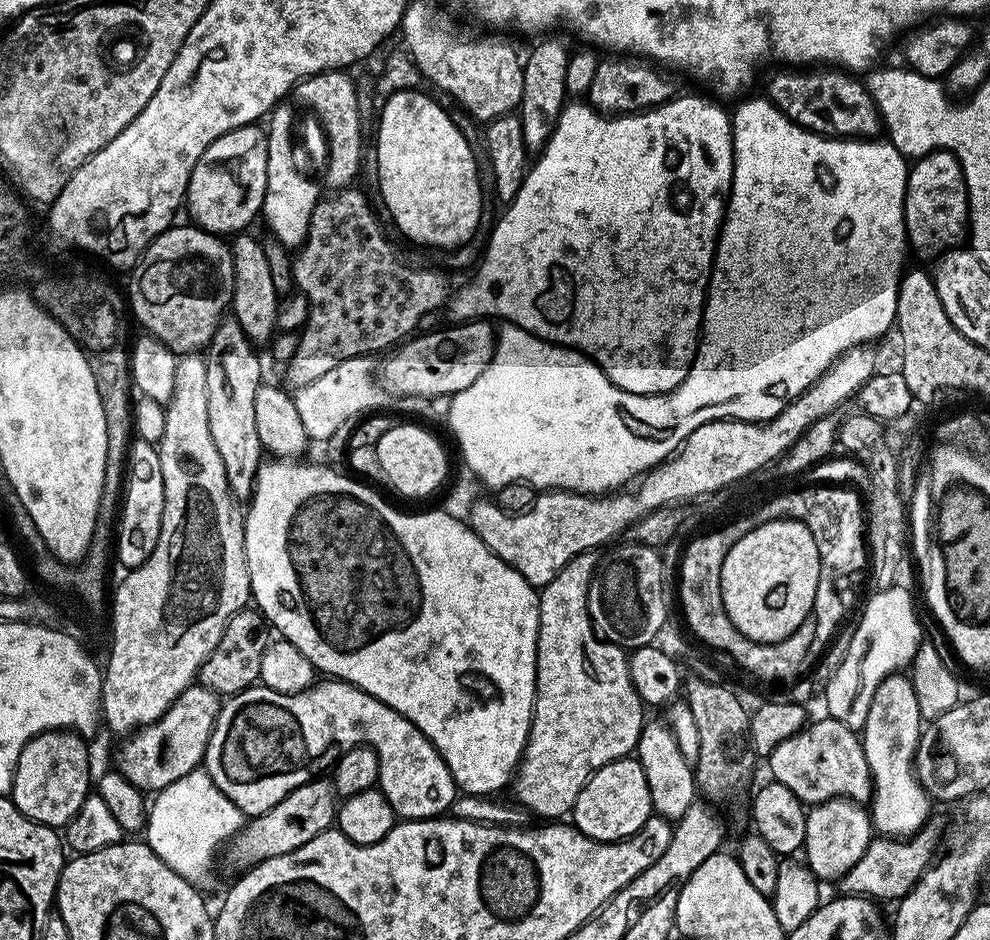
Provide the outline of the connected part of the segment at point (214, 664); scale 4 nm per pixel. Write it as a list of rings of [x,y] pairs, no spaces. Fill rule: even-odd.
[[[245,606],[242,611],[234,613],[228,620],[218,646],[214,646],[210,658],[206,658],[201,666],[198,673],[199,683],[224,698],[253,687],[260,680],[262,656],[270,643],[268,632],[270,633],[270,625],[259,611]]]

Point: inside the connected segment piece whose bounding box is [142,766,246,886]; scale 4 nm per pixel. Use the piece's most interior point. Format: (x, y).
(186, 830)

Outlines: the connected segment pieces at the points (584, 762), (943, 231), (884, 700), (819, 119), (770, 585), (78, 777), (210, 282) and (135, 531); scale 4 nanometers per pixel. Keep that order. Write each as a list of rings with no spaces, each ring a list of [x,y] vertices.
[[[599,551],[583,552],[574,558],[570,558],[570,562],[566,562],[566,566],[562,566],[562,570],[558,570],[558,574],[554,574],[554,578],[550,583],[539,589],[540,597],[540,621],[538,622],[538,642],[536,643],[536,705],[532,707],[532,725],[528,731],[528,741],[524,747],[524,755],[521,756],[519,765],[514,773],[514,779],[510,784],[510,792],[513,792],[515,803],[520,807],[528,809],[533,817],[543,819],[548,822],[555,821],[557,818],[564,818],[569,815],[574,806],[574,802],[578,798],[578,794],[582,790],[582,786],[586,786],[588,779],[596,773],[602,766],[606,766],[615,760],[623,760],[635,749],[640,731],[643,730],[646,723],[646,705],[640,699],[639,694],[634,690],[634,682],[630,682],[630,670],[628,669],[628,656],[625,649],[619,644],[610,644],[607,640],[601,638],[596,629],[592,626],[592,619],[588,613],[588,591],[590,590],[590,582],[592,576],[596,573],[596,565],[602,559]]]
[[[937,150],[921,156],[909,167],[904,195],[904,230],[907,243],[920,256],[939,258],[961,247],[970,232],[968,187],[958,158],[953,152]]]
[[[902,672],[887,676],[874,692],[861,735],[872,776],[870,815],[873,829],[879,835],[907,838],[919,832],[929,821],[932,800],[915,772],[917,746],[923,729],[924,722],[911,677]]]
[[[776,70],[768,80],[767,99],[786,118],[790,118],[798,126],[808,132],[818,132],[821,136],[843,138],[846,140],[871,140],[882,132],[880,111],[872,96],[868,93],[867,83],[844,70]]]
[[[795,518],[771,520],[765,524],[760,524],[754,530],[750,530],[742,538],[738,538],[738,542],[734,542],[734,546],[730,546],[730,550],[722,562],[722,570],[720,571],[720,593],[722,594],[722,602],[724,603],[726,614],[730,618],[730,622],[734,622],[734,626],[738,631],[744,634],[746,638],[750,638],[759,644],[777,644],[782,638],[794,634],[794,630],[798,630],[798,626],[802,626],[802,622],[813,615],[814,609],[818,603],[818,593],[821,591],[821,588],[820,545],[814,542],[814,534],[810,534],[808,527]]]
[[[53,730],[32,736],[18,754],[10,793],[12,805],[34,822],[63,829],[90,795],[87,756],[85,737],[75,731]]]
[[[173,226],[168,228],[140,257],[138,263],[131,269],[132,275],[132,300],[130,296],[130,312],[136,315],[138,323],[144,327],[151,335],[156,336],[163,343],[168,345],[173,352],[177,354],[192,354],[197,350],[203,349],[212,340],[212,335],[216,327],[220,325],[221,320],[225,319],[229,311],[232,295],[234,294],[234,262],[232,261],[232,249],[227,243],[223,244],[219,235],[205,232],[203,228],[187,226],[188,228],[179,228]]]
[[[137,439],[128,449],[126,479],[122,484],[122,507],[118,512],[120,533],[114,536],[114,556],[129,570],[142,566],[158,542],[164,509],[164,479],[157,445]]]

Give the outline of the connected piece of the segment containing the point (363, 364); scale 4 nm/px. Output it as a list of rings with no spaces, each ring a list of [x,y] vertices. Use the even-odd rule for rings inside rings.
[[[370,354],[346,359],[329,373],[322,374],[317,381],[295,389],[293,400],[311,441],[327,442],[343,422],[353,421],[369,412],[388,412],[392,410],[390,408],[400,408],[406,404],[405,397],[395,396],[379,385],[374,377],[374,360],[375,357]]]

